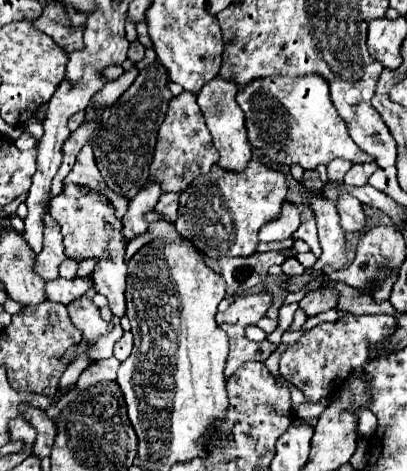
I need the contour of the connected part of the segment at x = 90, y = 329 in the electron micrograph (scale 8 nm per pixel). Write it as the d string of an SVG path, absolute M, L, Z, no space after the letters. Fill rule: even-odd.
M78 298L72 300L68 304L68 314L70 314L70 322L82 330L82 342L74 348L70 348L64 356L62 356L62 364L70 366L80 354L86 354L100 336L108 334L114 324L104 320L100 314L100 308L90 300L90 298Z

